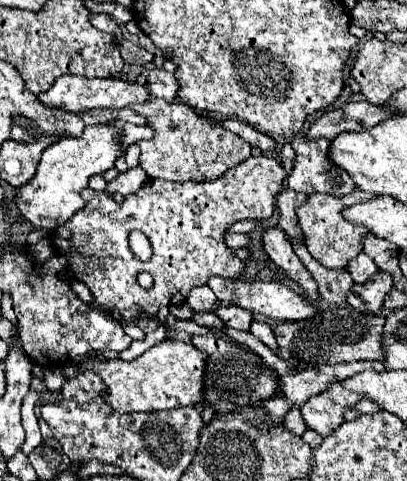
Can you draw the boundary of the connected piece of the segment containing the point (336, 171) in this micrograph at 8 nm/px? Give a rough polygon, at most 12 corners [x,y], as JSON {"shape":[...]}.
{"shape":[[294,137],[290,189],[330,193],[356,189],[344,169],[328,161],[328,139]]}

